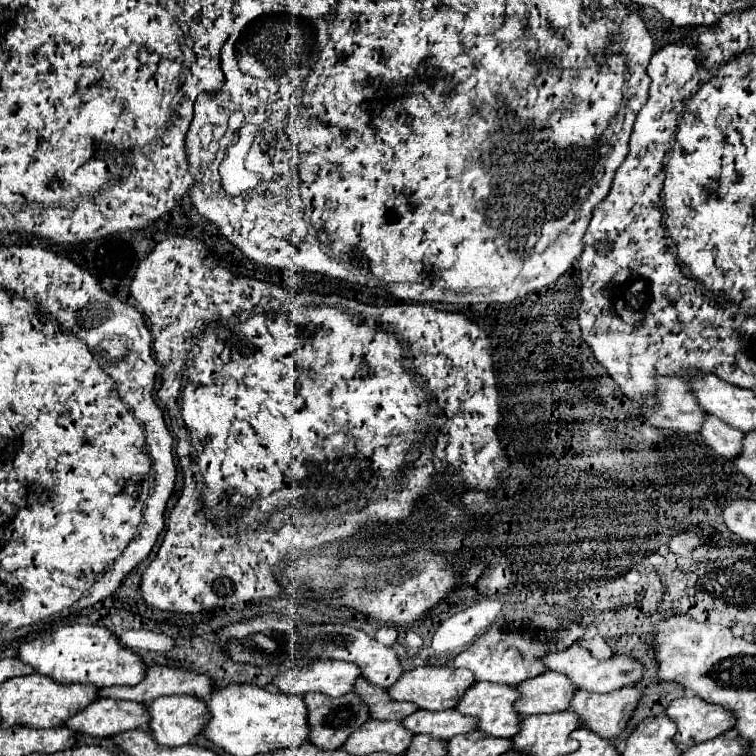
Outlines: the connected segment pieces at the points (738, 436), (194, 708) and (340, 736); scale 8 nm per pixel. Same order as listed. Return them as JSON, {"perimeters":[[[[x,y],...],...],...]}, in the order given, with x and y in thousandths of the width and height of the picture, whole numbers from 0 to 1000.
{"perimeters":[[[[933,549],[925,575],[946,599],[956,602],[959,607],[970,607],[978,599],[980,581],[983,581],[980,570],[972,570],[946,549]]],[[[231,919],[210,922],[194,933],[200,975],[216,988],[234,988],[258,980],[263,956],[274,951],[269,927],[261,922]]],[[[406,917],[401,927],[409,951],[409,983],[414,983],[422,991],[448,991],[459,972],[464,972],[464,967],[475,964],[475,959],[480,959],[488,951],[485,935],[480,935],[478,925],[470,917],[459,917],[446,925],[422,917]]]]}

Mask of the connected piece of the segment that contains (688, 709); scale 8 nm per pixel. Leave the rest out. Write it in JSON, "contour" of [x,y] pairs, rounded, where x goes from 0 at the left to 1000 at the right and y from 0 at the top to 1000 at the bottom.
{"contour":[[[901,922],[882,933],[882,948],[896,956],[893,985],[909,991],[914,985],[938,980],[970,962],[970,948],[962,938],[930,930],[919,922]]]}

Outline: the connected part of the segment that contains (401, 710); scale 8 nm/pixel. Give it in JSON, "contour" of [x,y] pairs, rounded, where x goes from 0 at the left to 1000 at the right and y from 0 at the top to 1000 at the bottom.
{"contour":[[[478,896],[470,901],[467,914],[470,914],[470,917],[480,925],[480,930],[488,935],[491,951],[501,951],[501,954],[525,951],[525,954],[533,954],[533,948],[544,946],[544,940],[552,940],[549,933],[520,927],[520,925],[512,919],[509,911],[496,909],[496,906],[480,901]]]}

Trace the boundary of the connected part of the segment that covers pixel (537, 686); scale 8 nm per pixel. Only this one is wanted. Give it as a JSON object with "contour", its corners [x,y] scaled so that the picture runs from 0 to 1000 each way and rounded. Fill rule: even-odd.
{"contour":[[[721,888],[705,898],[694,898],[684,906],[687,925],[681,927],[681,940],[687,946],[705,943],[737,943],[753,935],[761,909],[755,909],[747,893],[737,888]]]}

